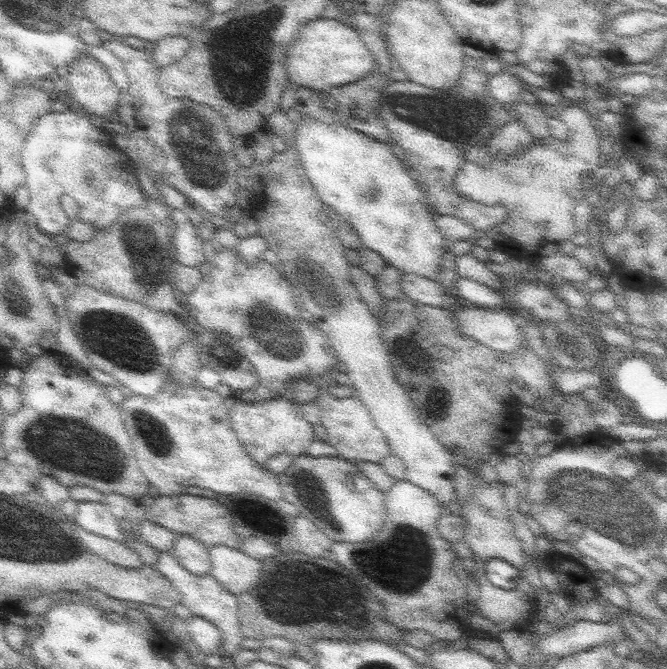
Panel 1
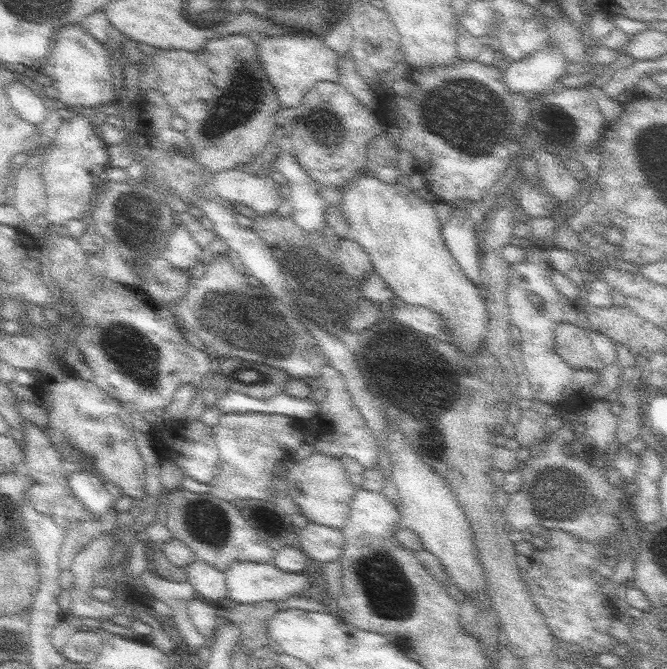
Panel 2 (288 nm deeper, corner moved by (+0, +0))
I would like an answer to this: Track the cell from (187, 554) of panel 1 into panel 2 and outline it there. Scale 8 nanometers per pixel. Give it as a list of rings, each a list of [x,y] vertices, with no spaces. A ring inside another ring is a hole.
[[[195,558],[185,570],[187,570],[187,582],[193,584],[197,596],[201,596],[205,602],[217,604],[219,600],[227,598],[227,578],[215,566]]]

